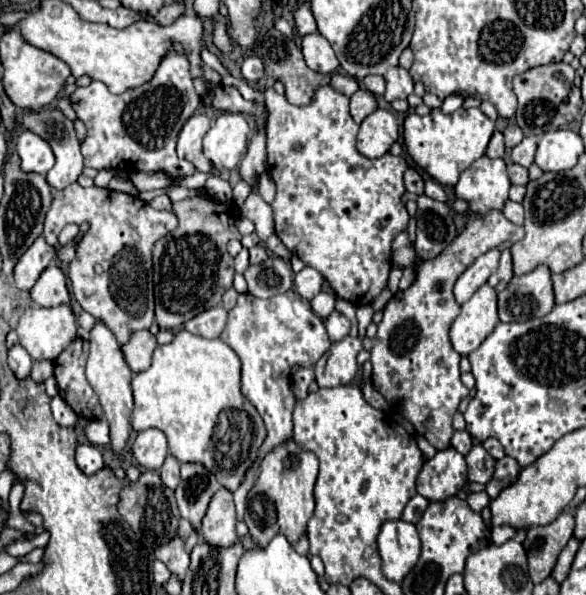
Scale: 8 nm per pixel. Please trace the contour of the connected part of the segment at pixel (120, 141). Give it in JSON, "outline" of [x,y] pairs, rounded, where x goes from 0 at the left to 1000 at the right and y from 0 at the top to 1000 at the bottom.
{"outline":[[[285,87],[254,138],[210,158],[189,158],[176,138],[155,138],[148,148],[131,148],[118,161],[118,175],[148,215],[148,232],[138,242],[145,279],[206,289],[261,286],[282,289],[292,299],[312,299],[333,289],[305,286],[305,266],[299,259],[312,208],[343,178],[343,161],[329,148],[319,94]]]}

